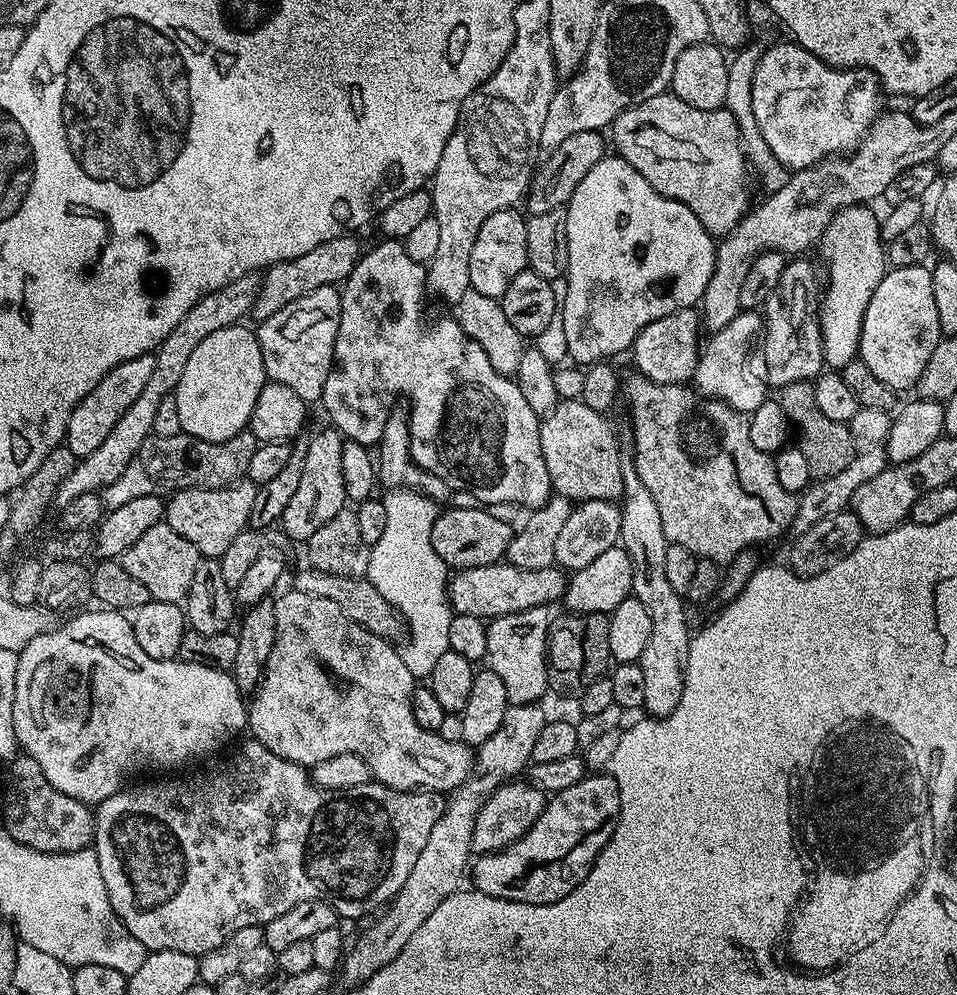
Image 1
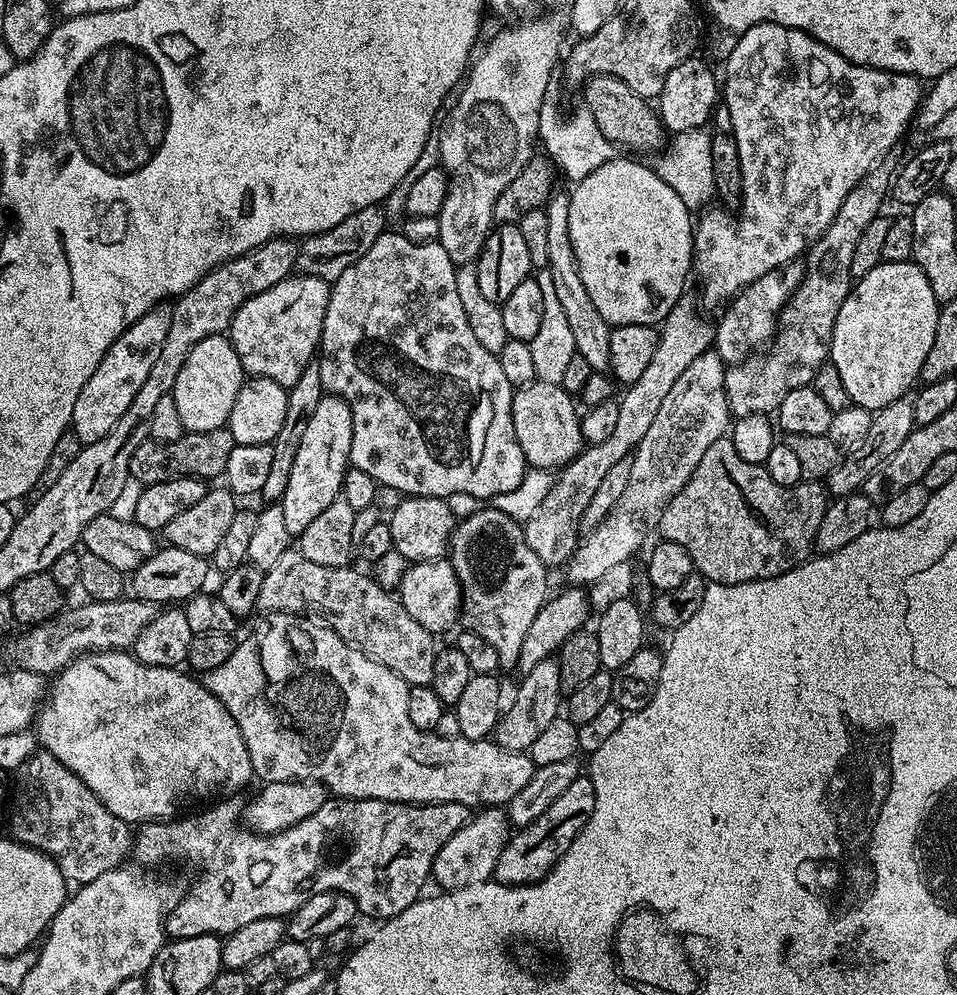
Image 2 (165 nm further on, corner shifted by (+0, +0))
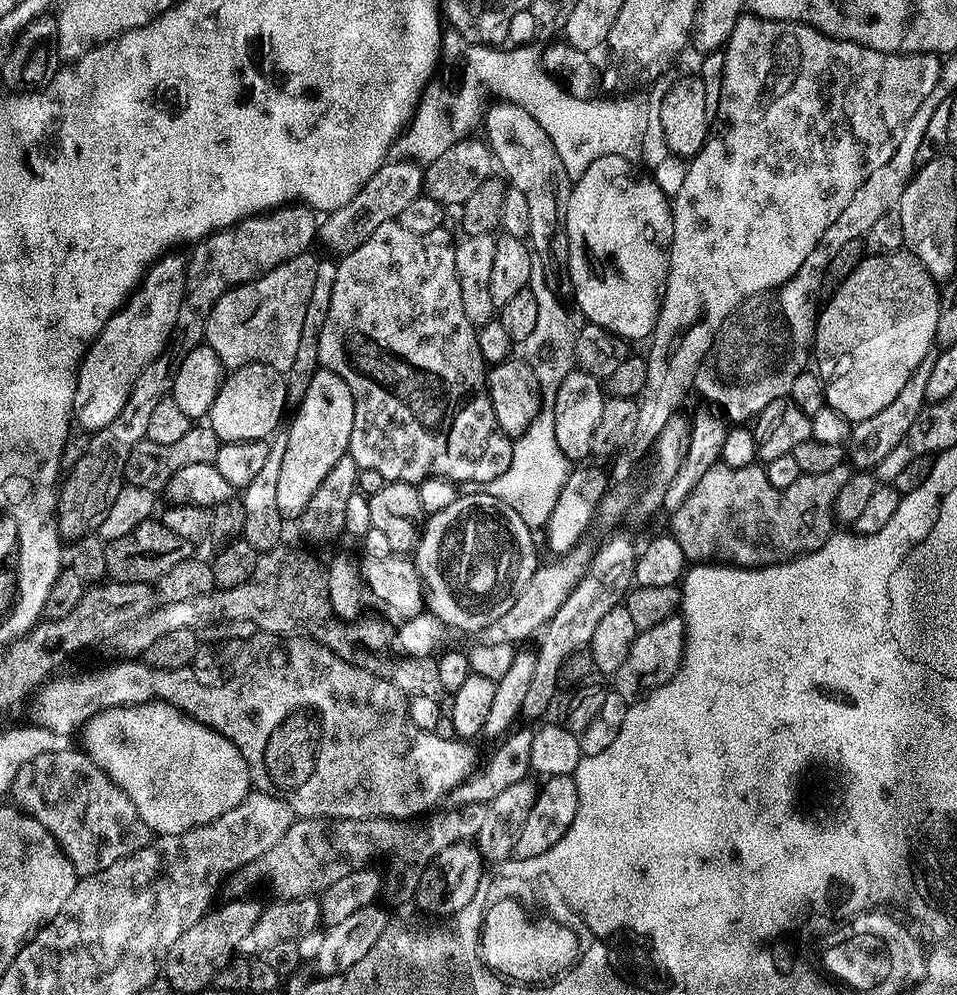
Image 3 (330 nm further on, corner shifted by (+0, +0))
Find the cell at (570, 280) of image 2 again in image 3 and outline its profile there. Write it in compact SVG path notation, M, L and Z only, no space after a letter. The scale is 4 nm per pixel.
M492 102L487 105L482 116L482 125L488 131L486 143L492 149L495 163L505 172L507 183L518 189L526 198L530 213L530 234L526 238L535 259L543 261L548 274L554 272L563 273L568 267L568 235L566 234L566 206L572 193L573 183L568 180L566 171L563 169L562 161L554 150L550 138L539 128L538 123L524 113L518 106L505 102Z

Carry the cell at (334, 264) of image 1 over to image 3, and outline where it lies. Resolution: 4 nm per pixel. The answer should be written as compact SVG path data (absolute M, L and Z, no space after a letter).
M399 158L384 163L370 182L366 182L366 186L362 186L362 190L358 190L350 202L346 202L346 206L323 217L318 228L319 243L324 243L330 251L336 252L332 254L340 256L358 250L358 246L362 246L362 242L366 242L366 238L370 238L370 234L382 226L382 222L399 221L402 210L406 210L406 206L410 206L410 202L422 194L423 187L424 168L419 163Z

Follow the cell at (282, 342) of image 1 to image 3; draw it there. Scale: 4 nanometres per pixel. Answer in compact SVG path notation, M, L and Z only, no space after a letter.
M312 254L296 256L251 284L240 284L218 298L214 310L210 310L204 339L225 369L265 364L286 374L294 366L306 305L310 303L310 290L314 290L317 263Z

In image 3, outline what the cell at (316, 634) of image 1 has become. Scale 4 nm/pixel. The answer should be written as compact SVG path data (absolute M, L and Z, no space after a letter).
M260 632L259 635L248 641L246 650L242 654L238 654L232 664L223 669L220 677L224 677L221 680L212 680L209 684L204 681L207 679L192 666L166 670L165 668L153 668L151 664L141 662L136 658L126 658L122 660L122 664L116 664L113 668L108 668L102 672L96 672L93 676L57 675L55 678L49 679L39 689L38 695L35 697L35 700L37 699L35 723L39 727L68 734L71 733L70 730L75 724L76 727L83 725L84 721L91 720L99 712L105 712L110 708L124 708L128 704L149 704L152 701L160 701L163 704L173 704L175 708L181 708L187 716L193 716L200 724L210 726L218 734L230 738L230 742L234 742L234 746L238 746L242 758L246 758L253 785L259 791L276 796L279 800L285 800L292 807L292 811L296 813L297 817L314 820L382 818L383 820L408 822L413 819L411 816L422 815L421 817L423 817L425 814L431 813L437 807L435 804L439 800L443 801L462 781L473 775L477 764L476 752L468 745L471 743L460 738L455 740L438 738L436 732L418 730L418 726L414 726L414 722L410 722L408 696L405 692L398 690L398 686L394 686L392 681L383 675L380 675L381 677L375 676L374 673L367 672L366 669L359 668L358 665L351 664L348 660L343 660L340 655L339 651L329 648L327 644L306 636L277 636L271 632Z

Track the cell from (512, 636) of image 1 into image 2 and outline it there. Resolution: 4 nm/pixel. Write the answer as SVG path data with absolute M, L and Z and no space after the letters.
M491 506L477 508L480 509L453 527L450 541L450 563L460 579L462 589L460 620L465 629L482 634L482 638L486 638L486 642L498 650L501 669L512 670L516 668L522 654L522 642L526 639L526 630L530 630L530 622L534 622L534 614L538 614L545 600L549 599L549 569L540 561L538 554L530 550L521 521L510 518L510 514L502 514L502 510Z

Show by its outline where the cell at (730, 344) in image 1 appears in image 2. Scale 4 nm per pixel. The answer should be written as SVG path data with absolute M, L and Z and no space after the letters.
M709 350L696 356L694 362L682 370L674 386L670 386L670 394L666 394L666 399L662 401L650 430L646 430L642 442L638 442L630 457L630 482L626 482L622 498L618 498L615 506L604 515L602 523L577 543L576 551L566 565L568 576L572 579L569 581L573 585L589 586L602 579L607 572L626 563L644 543L647 545L648 535L660 527L660 519L670 498L686 486L698 462L702 462L702 454L706 454L712 443L729 431L730 413L724 393L725 371L726 365L720 355Z

